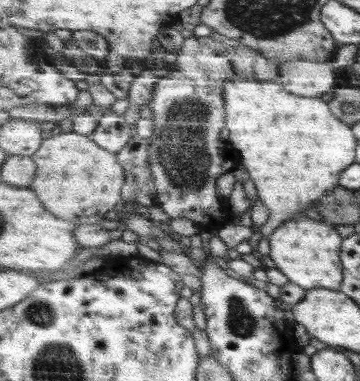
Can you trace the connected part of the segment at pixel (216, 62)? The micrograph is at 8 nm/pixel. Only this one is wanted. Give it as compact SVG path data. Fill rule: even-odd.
M215 32L207 37L197 37L194 35L186 40L182 51L179 53L178 61L176 65L173 65L168 77L160 78L160 82L156 87L153 103L150 105L154 114L154 121L157 126L152 144L149 147L149 155L151 156L151 167L152 170L154 170L156 185L158 186L160 192L158 202L162 204L162 207L173 219L190 219L200 225L206 235L218 233L230 224L229 212L222 208L222 197L220 196L220 193L218 193L218 181L220 181L220 177L222 177L222 175L226 175L226 173L230 173L230 171L233 173L241 173L243 160L242 157L240 157L241 154L238 149L232 145L232 142L222 138L222 131L224 131L224 128L227 128L227 110L224 87L225 84L234 77L252 77L253 79L259 79L259 81L279 80L281 77L281 63L282 62L280 60L268 57L264 52L244 44L242 40L235 40L234 38L230 38L218 32Z

